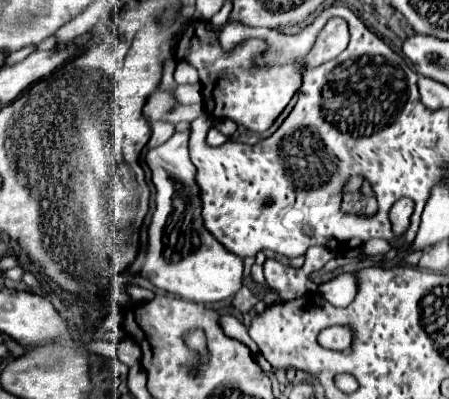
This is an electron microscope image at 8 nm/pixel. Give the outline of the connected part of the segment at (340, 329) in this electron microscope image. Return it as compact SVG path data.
M331 326L323 329L319 336L317 336L317 342L323 346L323 348L331 348L331 350L349 350L351 344L353 344L353 330L349 326Z

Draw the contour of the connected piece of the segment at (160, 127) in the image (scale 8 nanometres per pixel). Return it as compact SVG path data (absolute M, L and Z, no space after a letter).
M153 122L151 124L151 140L149 140L149 148L161 146L163 142L167 142L175 132L175 124L171 122Z

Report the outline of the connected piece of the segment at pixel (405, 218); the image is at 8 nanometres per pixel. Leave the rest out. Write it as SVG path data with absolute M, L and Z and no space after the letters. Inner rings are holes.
M409 198L399 199L391 208L389 218L395 228L397 234L401 234L410 224L410 217L413 213L414 202Z

